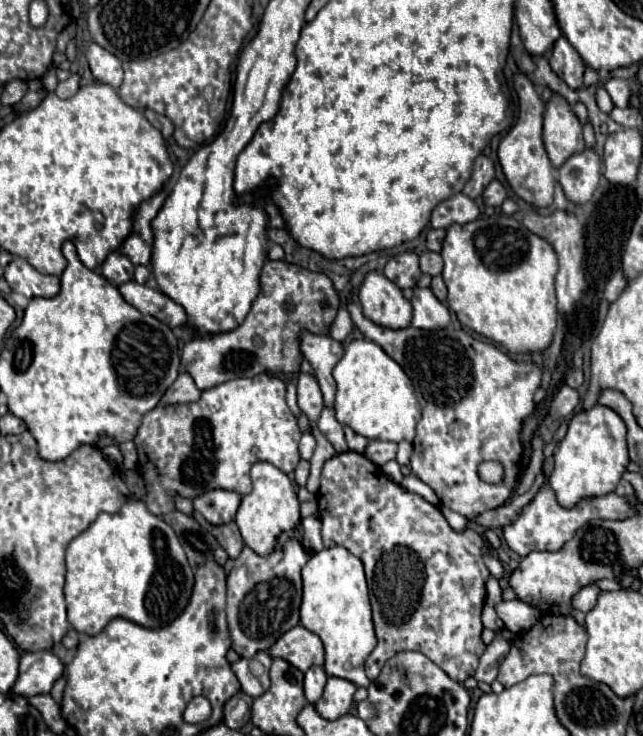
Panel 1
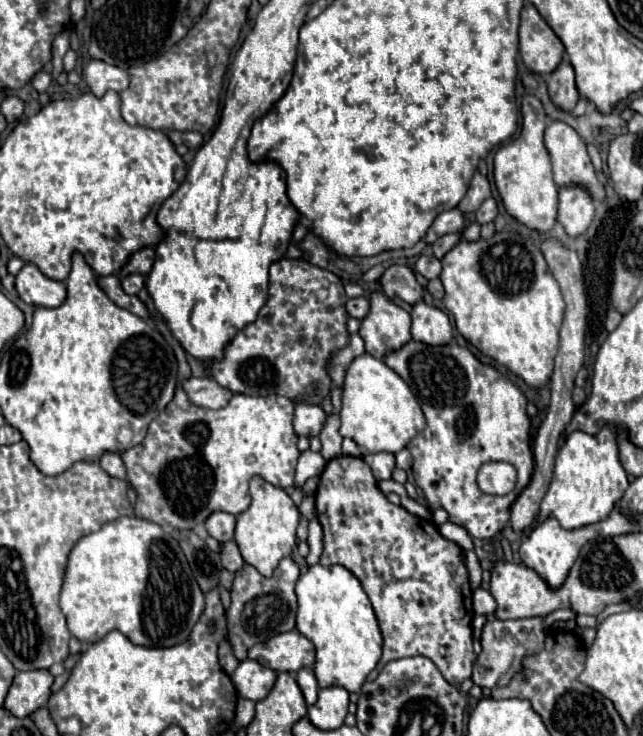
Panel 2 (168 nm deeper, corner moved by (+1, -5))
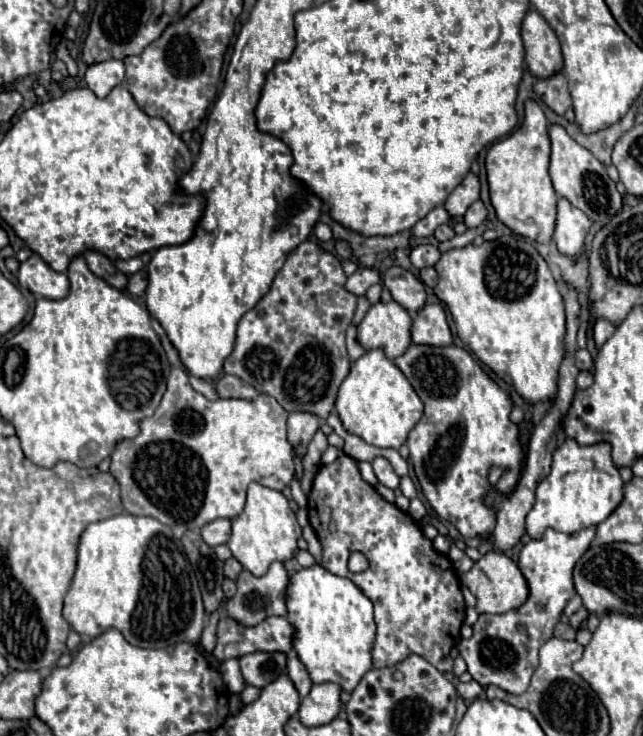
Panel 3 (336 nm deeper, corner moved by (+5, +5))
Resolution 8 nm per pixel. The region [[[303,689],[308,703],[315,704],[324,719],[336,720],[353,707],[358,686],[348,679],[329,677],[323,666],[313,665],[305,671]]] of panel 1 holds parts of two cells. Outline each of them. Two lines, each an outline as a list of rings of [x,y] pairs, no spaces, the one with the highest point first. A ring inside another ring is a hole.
[[[313,665],[308,671],[305,671],[303,689],[308,703],[315,704],[320,700],[327,682],[328,675],[323,666]]]
[[[328,676],[324,694],[315,703],[316,711],[324,719],[338,719],[338,717],[349,713],[348,711],[353,707],[354,693],[356,693],[357,689],[358,686],[354,685],[352,681],[348,681],[348,679]]]

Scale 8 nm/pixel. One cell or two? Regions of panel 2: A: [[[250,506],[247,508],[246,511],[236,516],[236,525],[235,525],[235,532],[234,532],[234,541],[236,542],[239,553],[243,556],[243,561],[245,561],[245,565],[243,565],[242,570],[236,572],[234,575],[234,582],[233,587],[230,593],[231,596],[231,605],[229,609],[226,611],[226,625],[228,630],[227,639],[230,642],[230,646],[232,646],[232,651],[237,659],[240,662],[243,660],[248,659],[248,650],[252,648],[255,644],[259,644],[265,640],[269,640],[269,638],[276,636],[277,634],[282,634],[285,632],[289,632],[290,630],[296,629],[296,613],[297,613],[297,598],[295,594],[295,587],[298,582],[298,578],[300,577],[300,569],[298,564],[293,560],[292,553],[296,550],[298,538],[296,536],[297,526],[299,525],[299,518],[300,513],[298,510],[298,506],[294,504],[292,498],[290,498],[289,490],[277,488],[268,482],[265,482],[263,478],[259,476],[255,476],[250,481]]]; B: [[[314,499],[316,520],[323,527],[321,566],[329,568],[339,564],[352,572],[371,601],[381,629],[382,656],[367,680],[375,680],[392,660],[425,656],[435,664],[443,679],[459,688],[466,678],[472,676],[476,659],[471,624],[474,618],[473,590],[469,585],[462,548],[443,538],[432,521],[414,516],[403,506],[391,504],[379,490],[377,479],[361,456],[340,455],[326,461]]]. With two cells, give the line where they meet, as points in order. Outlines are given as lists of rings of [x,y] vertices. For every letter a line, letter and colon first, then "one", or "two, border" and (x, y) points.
A: two, border (290, 557), (284, 557), (269, 577), (261, 574), (252, 565), (245, 565)
B: one

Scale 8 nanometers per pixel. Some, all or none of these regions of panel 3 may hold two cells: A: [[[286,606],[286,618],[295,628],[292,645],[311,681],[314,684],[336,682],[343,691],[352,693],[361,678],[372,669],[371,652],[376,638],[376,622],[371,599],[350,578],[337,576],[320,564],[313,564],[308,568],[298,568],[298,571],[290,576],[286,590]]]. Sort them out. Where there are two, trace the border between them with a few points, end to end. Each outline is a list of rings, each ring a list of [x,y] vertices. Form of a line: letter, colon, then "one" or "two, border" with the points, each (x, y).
A: one

